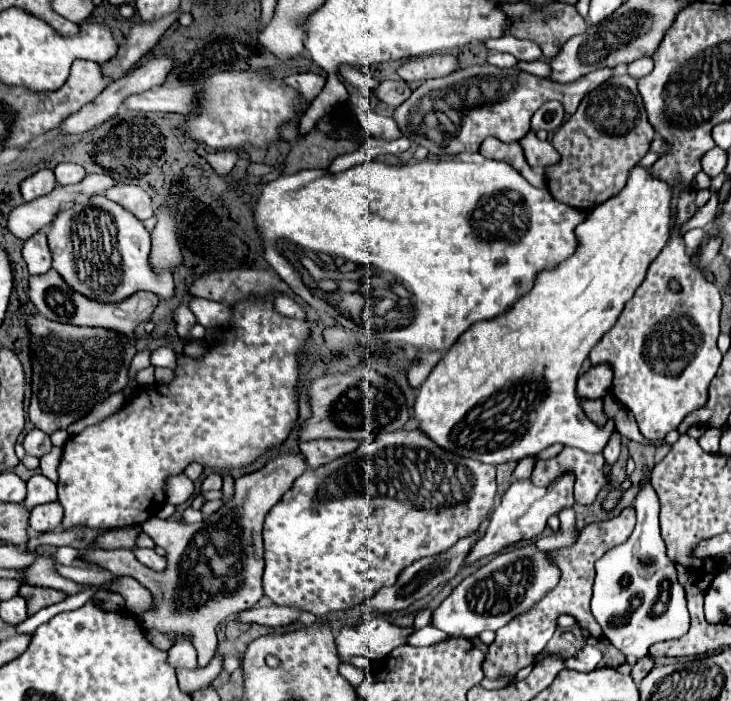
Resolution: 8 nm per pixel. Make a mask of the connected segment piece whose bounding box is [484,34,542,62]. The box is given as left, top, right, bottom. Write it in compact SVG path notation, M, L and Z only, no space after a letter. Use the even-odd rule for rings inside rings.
M504 34L504 38L492 38L492 42L484 42L484 46L492 52L508 52L512 54L518 62L532 62L542 58L540 46L532 40L518 40L510 34Z

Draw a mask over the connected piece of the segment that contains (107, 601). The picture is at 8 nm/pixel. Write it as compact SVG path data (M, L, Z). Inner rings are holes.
M96 592L94 596L96 604L104 606L106 610L120 610L124 608L124 598L120 594L112 594L112 592Z

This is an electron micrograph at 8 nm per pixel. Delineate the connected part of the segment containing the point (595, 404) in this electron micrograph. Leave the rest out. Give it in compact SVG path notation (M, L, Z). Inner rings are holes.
M584 400L580 402L580 406L588 414L588 418L592 418L592 422L606 424L606 414L602 412L602 400Z

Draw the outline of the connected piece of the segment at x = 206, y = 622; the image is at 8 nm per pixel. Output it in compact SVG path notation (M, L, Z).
M282 454L268 462L262 470L252 472L248 476L242 476L234 482L234 498L226 502L218 512L214 512L208 522L198 522L198 524L186 524L186 522L176 522L176 520L162 520L162 518L148 518L144 522L144 532L156 542L156 546L162 546L168 556L158 556L154 550L148 548L112 549L90 548L84 552L84 560L96 566L102 566L110 570L114 576L132 576L136 578L142 586L146 586L156 602L156 608L150 612L144 612L140 616L142 624L156 624L156 626L214 626L214 650L218 646L216 640L216 626L224 622L228 616L244 612L252 608L262 596L262 570L264 570L264 546L262 546L262 526L268 510L284 496L284 492L292 486L292 482L306 470L306 462L302 456L294 454Z

